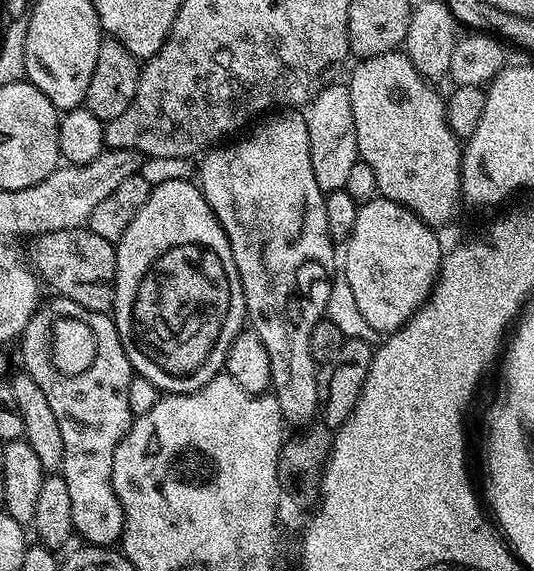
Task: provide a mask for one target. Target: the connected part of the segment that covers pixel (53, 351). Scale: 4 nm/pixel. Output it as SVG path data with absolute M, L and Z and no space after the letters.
M53 298L50 304L48 302L42 303L38 307L37 313L29 319L25 331L19 337L20 344L21 360L25 363L22 364L24 371L29 372L31 378L35 378L35 383L43 389L43 395L47 397L47 403L51 405L51 411L55 413L55 418L59 422L59 434L63 434L63 462L59 469L59 475L67 482L67 490L71 497L71 518L73 519L74 533L78 537L81 535L85 539L82 541L89 546L107 548L116 545L120 541L121 531L125 525L125 515L121 509L119 498L113 489L113 459L119 442L128 434L129 428L133 425L135 419L131 414L131 405L127 403L127 386L131 386L131 378L135 373L127 354L123 350L123 342L119 342L119 334L113 324L113 317L103 312L87 310L83 306L79 306L79 302L71 302L64 298Z

